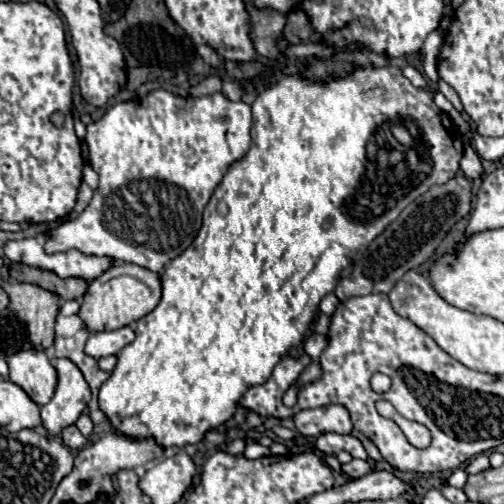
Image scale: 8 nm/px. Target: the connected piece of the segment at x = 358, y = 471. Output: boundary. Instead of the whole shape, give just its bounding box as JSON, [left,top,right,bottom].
[342,459,372,479]

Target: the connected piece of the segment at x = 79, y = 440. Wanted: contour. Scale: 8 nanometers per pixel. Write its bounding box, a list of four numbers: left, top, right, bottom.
[60,425,88,449]

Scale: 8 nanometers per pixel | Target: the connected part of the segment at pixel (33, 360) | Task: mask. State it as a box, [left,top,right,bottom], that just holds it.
[8,351,58,405]

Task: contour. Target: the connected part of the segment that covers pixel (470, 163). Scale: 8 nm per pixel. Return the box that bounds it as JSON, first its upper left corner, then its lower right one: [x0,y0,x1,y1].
[460,147,484,179]

